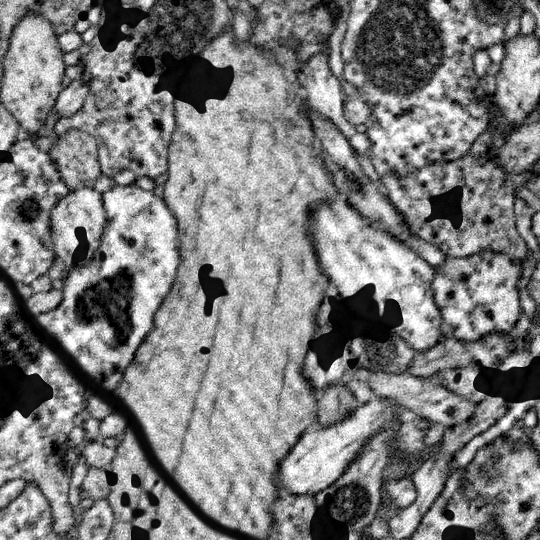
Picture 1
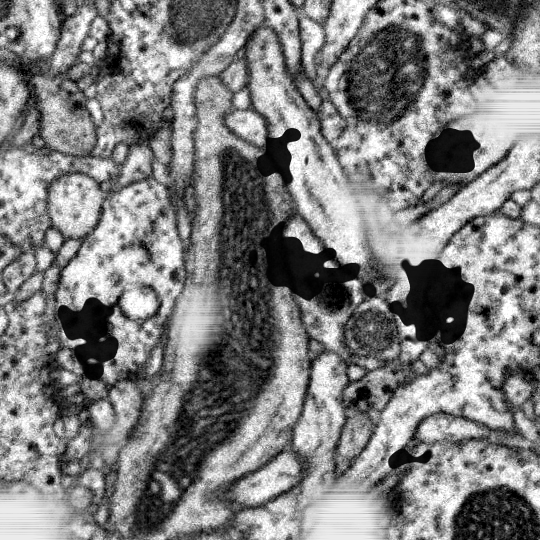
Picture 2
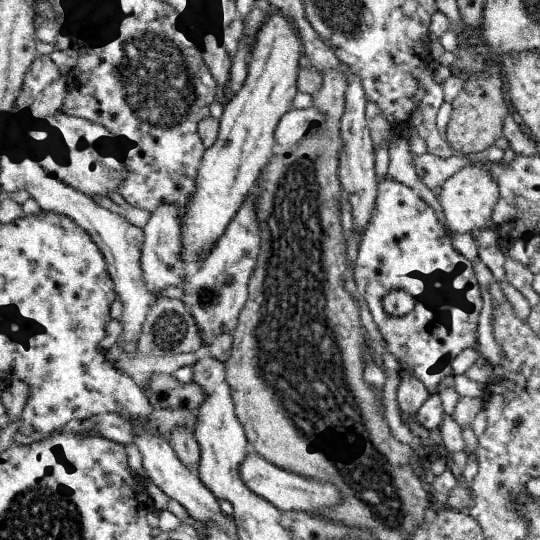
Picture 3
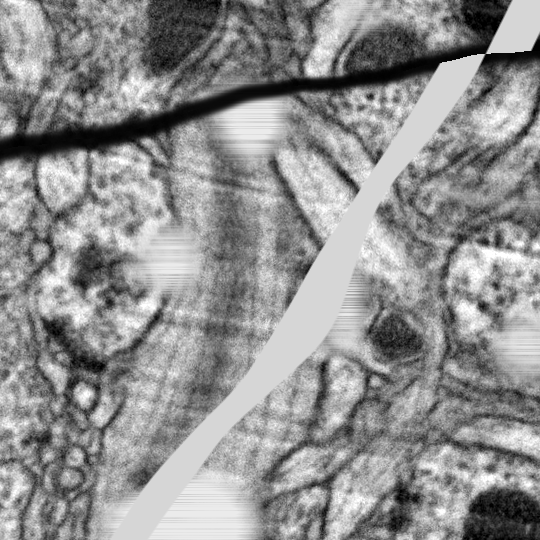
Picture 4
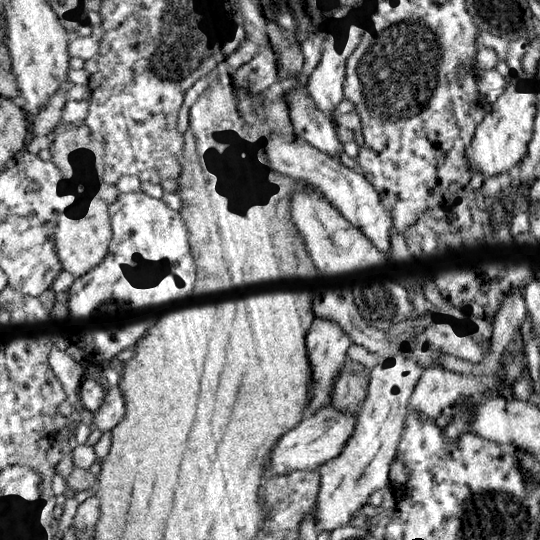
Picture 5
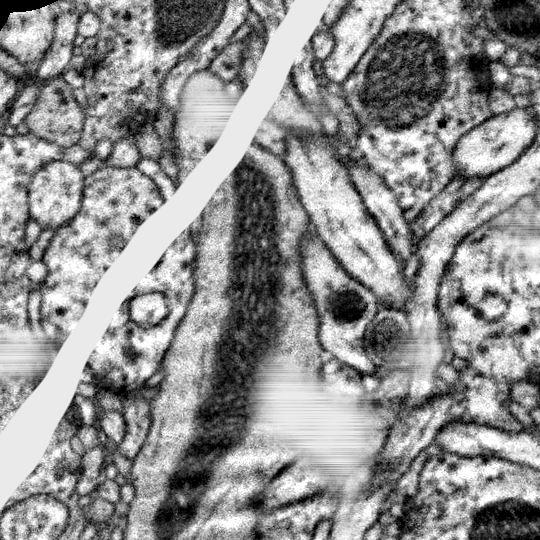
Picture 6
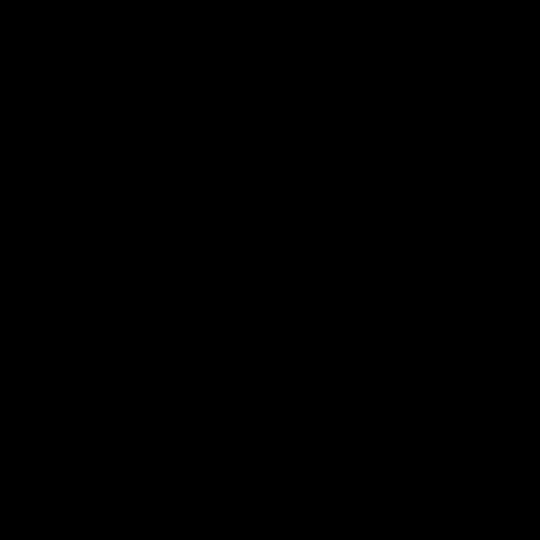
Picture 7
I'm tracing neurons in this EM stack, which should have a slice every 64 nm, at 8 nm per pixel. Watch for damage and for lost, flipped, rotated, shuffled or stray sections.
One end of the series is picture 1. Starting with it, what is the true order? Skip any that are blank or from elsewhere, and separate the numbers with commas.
1, 5, 4, 6, 2, 3

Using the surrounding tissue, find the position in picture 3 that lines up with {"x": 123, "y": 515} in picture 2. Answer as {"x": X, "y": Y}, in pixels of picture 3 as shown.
{"x": 416, "y": 515}

